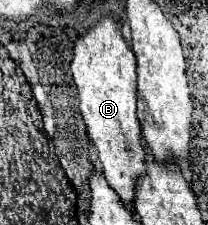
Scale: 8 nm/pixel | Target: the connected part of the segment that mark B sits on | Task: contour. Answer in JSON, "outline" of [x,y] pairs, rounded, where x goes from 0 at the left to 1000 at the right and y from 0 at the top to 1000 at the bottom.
{"outline":[[[529,71],[490,80],[442,133],[413,142],[413,160],[365,178],[337,311],[346,311],[365,391],[375,391],[385,498],[413,542],[413,587],[471,667],[481,729],[500,738],[500,791],[587,880],[596,916],[635,924],[644,880],[654,880],[654,818],[702,764],[692,747],[702,738],[702,684],[692,684],[702,640],[683,622],[683,569],[654,524],[654,258],[644,258],[644,231],[615,213],[567,107]]]}

